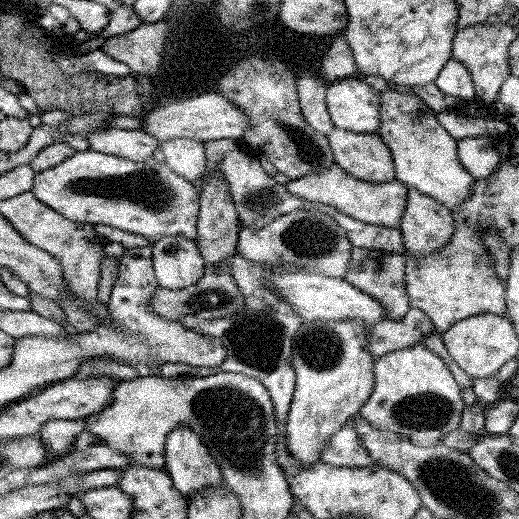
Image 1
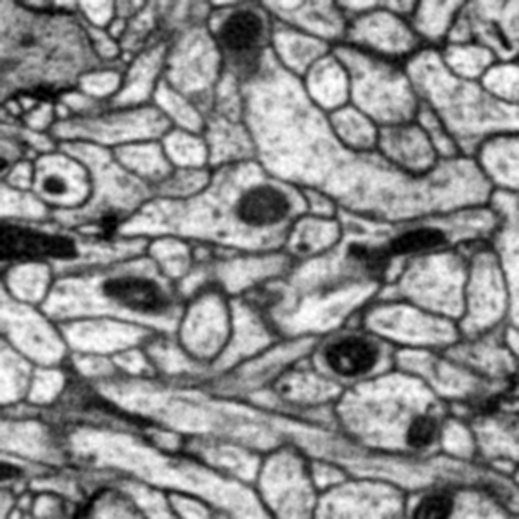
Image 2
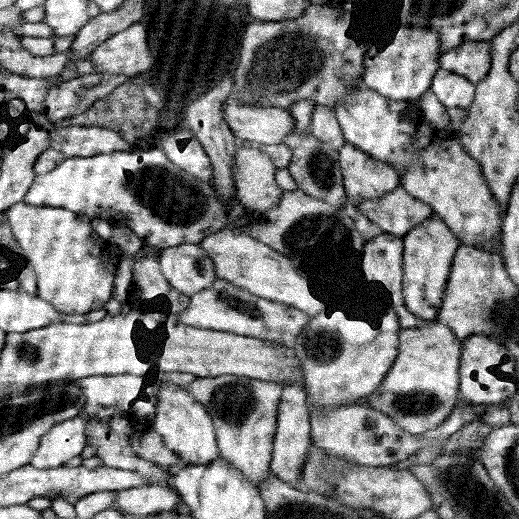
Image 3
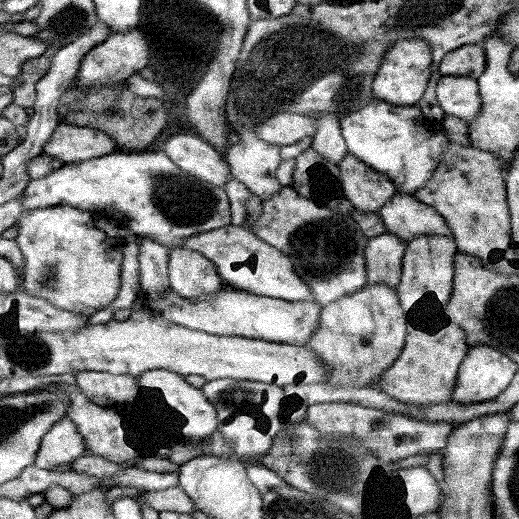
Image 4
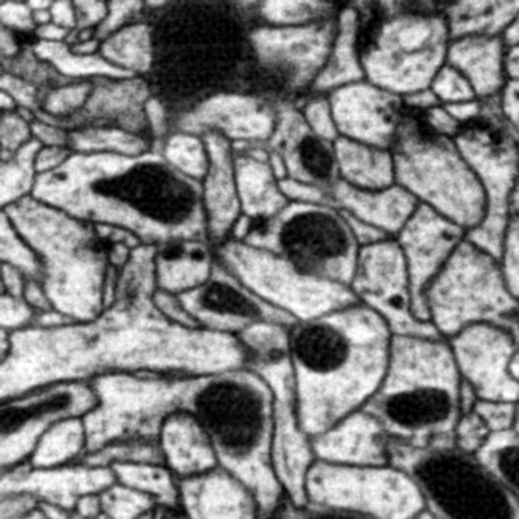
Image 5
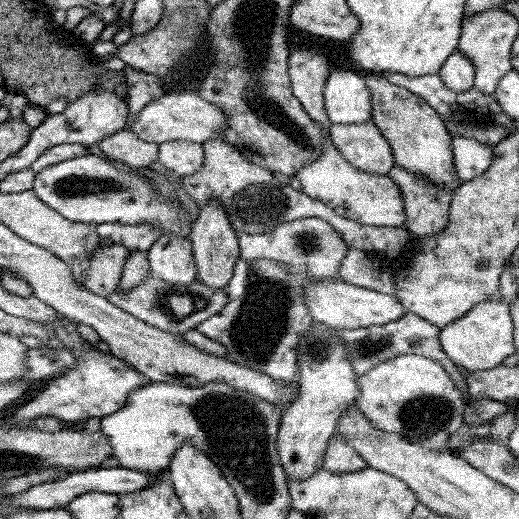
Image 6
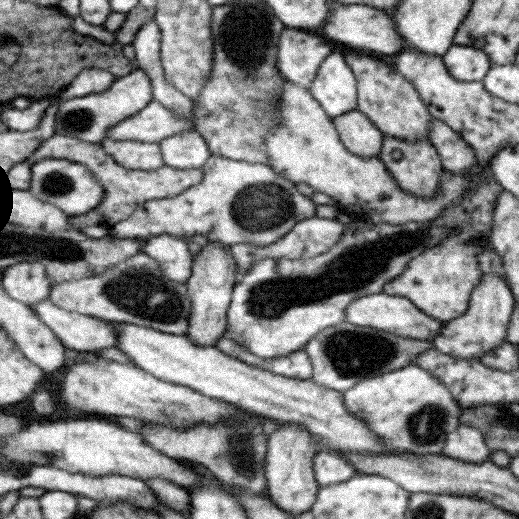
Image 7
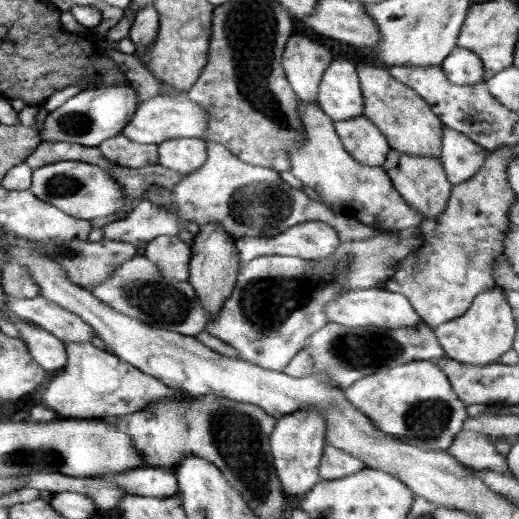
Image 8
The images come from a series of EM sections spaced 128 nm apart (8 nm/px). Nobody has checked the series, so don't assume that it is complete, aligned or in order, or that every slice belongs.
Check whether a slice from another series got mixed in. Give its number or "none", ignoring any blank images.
none

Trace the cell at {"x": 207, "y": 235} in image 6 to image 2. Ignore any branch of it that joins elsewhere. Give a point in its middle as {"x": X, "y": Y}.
{"x": 205, "y": 331}

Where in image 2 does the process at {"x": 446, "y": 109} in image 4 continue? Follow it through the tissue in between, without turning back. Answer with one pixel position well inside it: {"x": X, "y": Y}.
{"x": 471, "y": 61}

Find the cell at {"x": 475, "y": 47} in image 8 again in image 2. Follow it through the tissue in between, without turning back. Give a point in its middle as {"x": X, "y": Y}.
{"x": 504, "y": 15}

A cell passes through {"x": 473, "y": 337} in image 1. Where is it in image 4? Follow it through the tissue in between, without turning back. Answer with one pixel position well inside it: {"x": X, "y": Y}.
{"x": 485, "y": 374}

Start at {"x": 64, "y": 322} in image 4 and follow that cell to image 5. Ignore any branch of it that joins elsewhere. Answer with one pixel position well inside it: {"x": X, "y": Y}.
{"x": 5, "y": 310}

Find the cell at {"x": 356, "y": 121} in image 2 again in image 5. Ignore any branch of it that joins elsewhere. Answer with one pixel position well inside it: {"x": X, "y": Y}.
{"x": 367, "y": 168}

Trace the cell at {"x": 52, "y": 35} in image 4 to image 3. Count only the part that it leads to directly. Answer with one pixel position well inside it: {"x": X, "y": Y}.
{"x": 67, "y": 11}

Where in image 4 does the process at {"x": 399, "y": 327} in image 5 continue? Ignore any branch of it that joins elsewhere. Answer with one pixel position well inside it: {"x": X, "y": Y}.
{"x": 386, "y": 253}

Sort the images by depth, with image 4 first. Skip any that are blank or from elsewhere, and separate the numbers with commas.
4, 3, 5, 1, 6, 8, 7, 2

